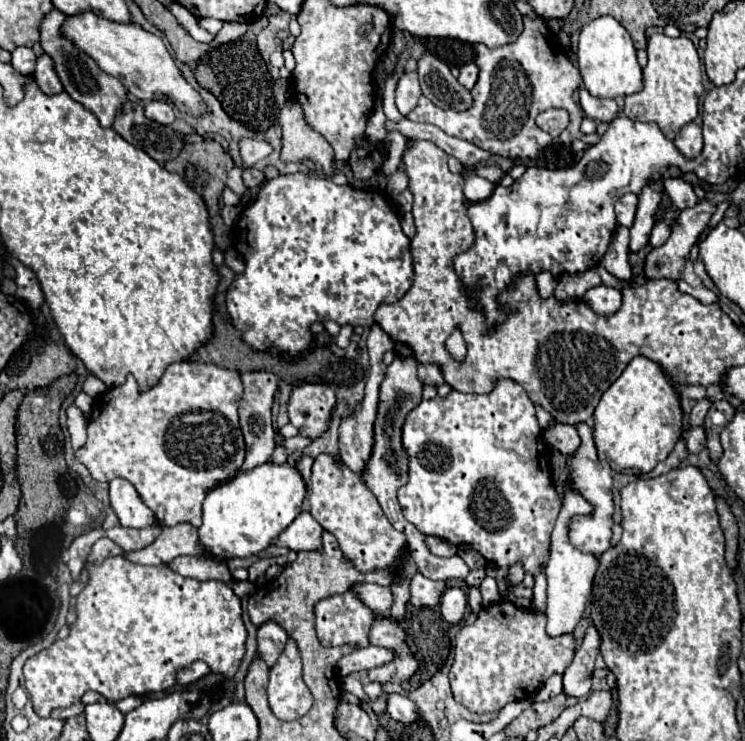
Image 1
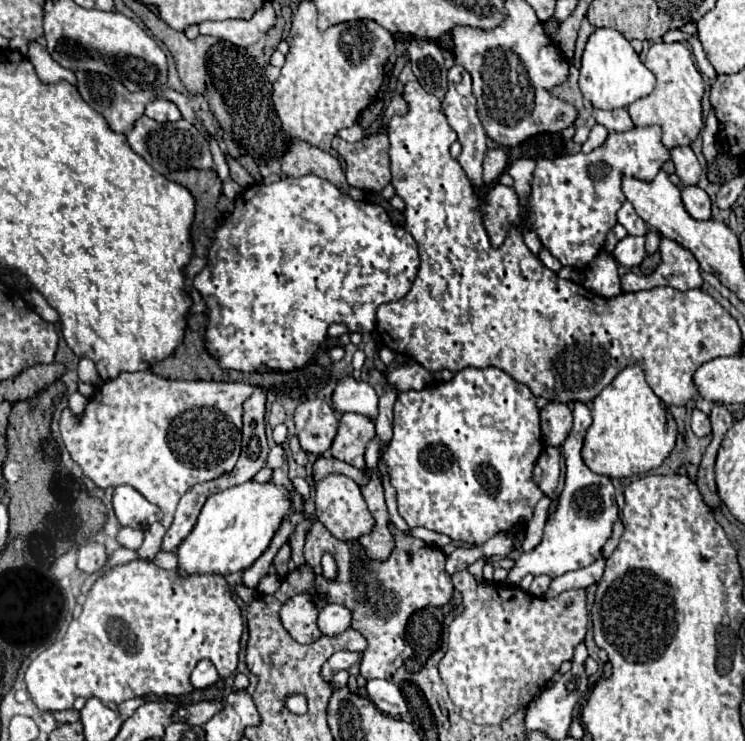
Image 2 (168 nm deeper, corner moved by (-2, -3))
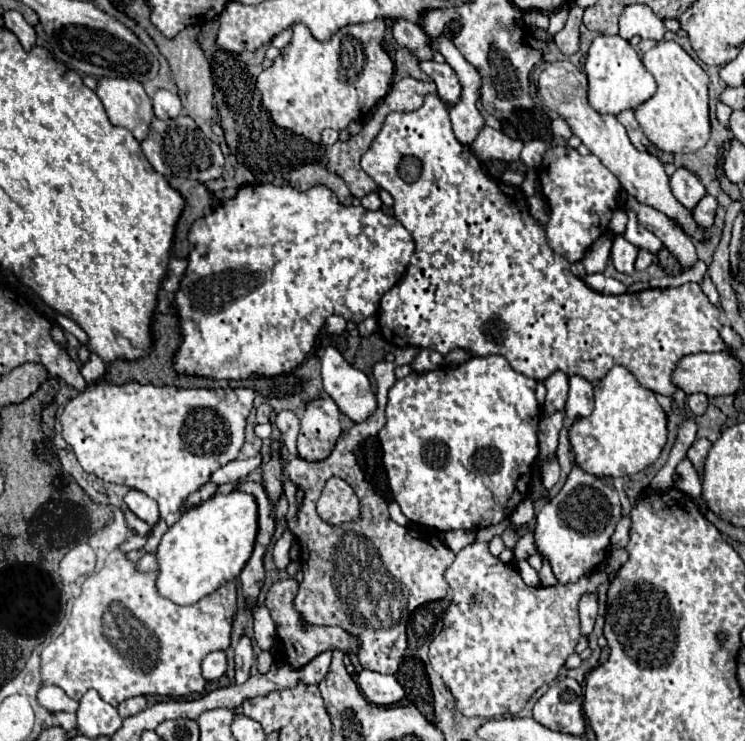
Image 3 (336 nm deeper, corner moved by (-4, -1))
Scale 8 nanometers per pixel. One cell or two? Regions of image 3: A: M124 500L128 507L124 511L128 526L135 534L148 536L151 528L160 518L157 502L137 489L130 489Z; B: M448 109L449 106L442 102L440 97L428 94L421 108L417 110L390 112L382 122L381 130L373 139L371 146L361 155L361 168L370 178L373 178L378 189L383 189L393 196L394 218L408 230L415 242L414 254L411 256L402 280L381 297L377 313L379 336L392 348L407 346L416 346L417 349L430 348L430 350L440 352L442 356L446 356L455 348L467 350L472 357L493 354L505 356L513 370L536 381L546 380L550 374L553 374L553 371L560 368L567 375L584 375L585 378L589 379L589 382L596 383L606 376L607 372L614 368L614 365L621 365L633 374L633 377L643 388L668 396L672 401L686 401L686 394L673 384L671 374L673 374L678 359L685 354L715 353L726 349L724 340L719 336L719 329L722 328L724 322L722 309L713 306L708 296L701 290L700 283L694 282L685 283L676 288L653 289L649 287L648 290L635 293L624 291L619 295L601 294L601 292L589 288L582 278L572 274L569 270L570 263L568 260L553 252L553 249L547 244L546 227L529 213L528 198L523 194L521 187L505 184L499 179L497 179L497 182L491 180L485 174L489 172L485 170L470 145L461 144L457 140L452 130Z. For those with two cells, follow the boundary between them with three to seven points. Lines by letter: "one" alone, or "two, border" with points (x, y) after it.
A: two, border (128, 509), (140, 517), (151, 527)
B: one

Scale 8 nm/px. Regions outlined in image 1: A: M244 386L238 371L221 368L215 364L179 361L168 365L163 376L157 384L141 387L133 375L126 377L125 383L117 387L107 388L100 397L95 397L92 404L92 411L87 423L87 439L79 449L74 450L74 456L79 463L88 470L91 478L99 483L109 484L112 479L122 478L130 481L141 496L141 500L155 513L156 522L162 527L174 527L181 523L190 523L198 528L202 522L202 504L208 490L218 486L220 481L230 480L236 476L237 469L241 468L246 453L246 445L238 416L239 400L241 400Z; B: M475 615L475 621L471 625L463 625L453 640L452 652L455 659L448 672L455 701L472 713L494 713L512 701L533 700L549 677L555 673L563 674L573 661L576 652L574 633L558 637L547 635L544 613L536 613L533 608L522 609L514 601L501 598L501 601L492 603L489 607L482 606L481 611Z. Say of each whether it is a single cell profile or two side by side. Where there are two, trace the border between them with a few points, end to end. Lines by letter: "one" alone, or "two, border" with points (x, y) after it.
A: one
B: one

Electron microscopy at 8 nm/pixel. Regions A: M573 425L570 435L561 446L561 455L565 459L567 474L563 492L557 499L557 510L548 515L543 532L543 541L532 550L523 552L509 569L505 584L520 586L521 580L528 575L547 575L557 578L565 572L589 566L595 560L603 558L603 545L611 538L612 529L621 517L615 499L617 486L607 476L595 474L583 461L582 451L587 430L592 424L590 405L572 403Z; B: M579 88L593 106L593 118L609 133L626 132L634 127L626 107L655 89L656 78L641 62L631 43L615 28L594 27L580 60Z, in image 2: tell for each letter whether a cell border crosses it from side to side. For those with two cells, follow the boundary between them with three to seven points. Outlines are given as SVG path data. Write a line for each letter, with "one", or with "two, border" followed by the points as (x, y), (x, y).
A: one
B: two, border (593, 107), (602, 109), (625, 108)

